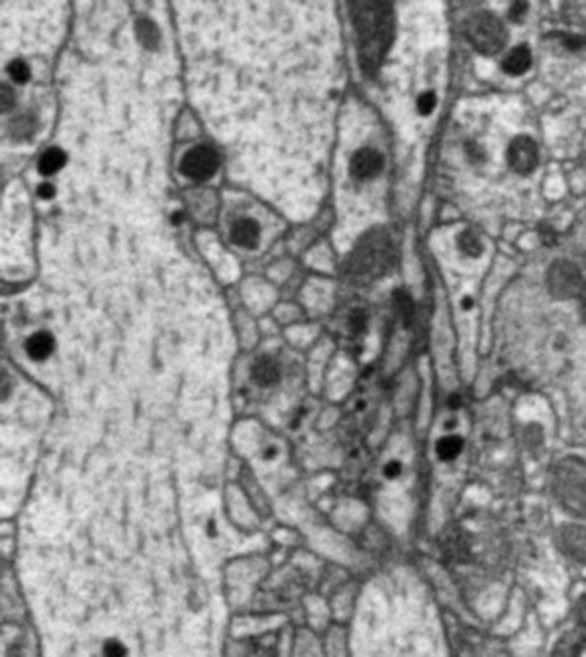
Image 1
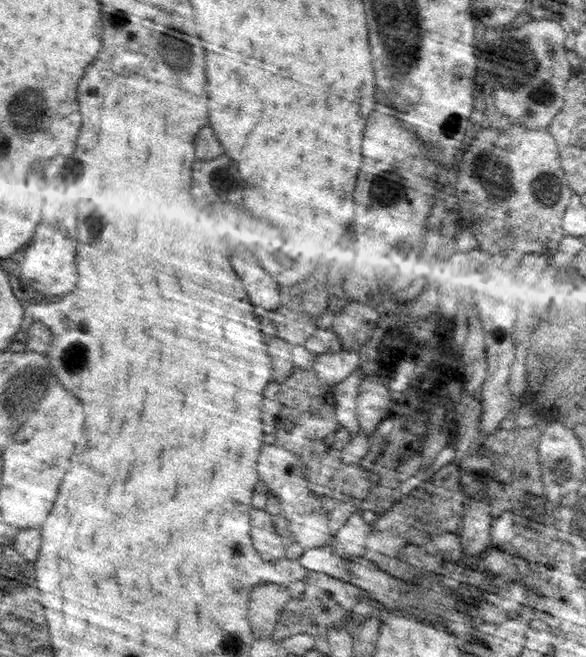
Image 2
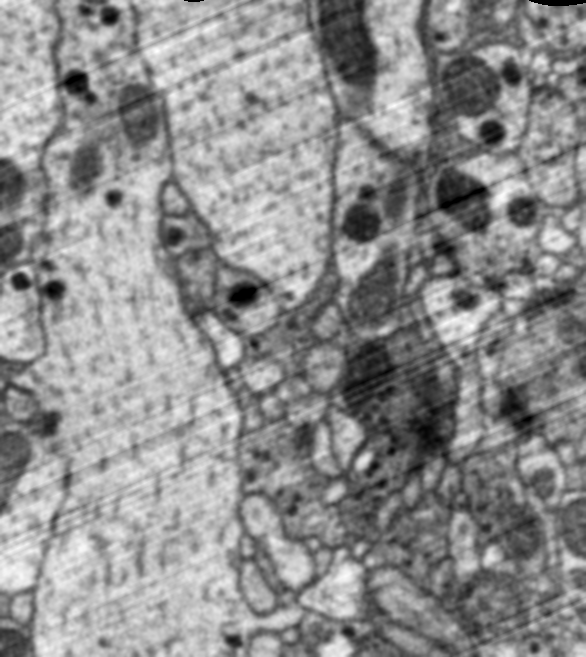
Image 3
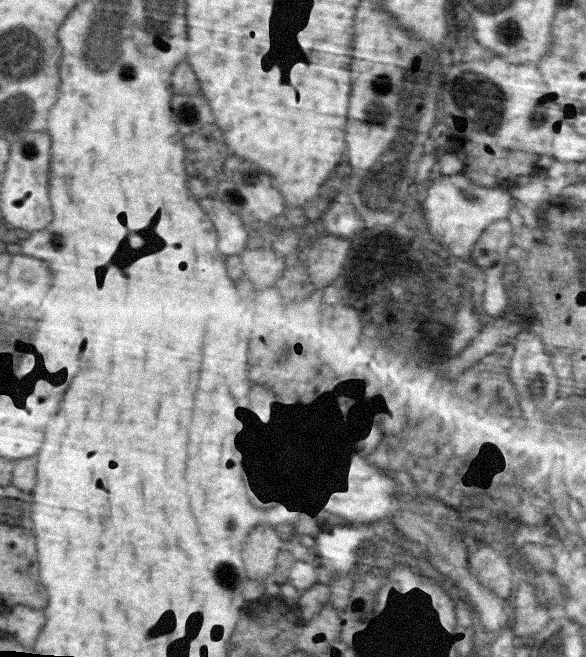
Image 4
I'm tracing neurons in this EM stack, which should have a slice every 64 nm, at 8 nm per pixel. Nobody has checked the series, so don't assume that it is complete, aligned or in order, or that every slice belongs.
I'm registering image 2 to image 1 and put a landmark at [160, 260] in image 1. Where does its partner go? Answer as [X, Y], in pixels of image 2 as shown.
[197, 277]

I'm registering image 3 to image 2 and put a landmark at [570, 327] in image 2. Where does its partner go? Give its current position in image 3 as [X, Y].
[537, 342]

